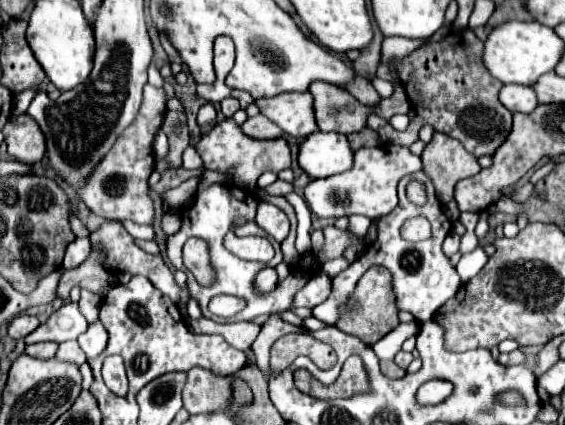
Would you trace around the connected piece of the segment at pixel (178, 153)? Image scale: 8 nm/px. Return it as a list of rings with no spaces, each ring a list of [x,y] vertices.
[[[168,111],[164,115],[162,131],[168,135],[170,155],[166,157],[166,161],[158,161],[156,163],[156,169],[160,173],[168,171],[168,169],[178,169],[182,165],[182,151],[188,147],[188,139],[190,139],[188,125],[186,125],[186,113]]]

